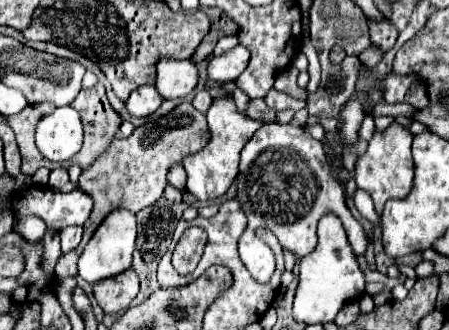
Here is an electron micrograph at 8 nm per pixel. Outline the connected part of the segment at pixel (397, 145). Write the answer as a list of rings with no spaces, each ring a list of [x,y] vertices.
[[[394,123],[384,131],[376,131],[368,143],[366,153],[358,157],[356,183],[360,189],[364,189],[372,197],[378,215],[382,213],[384,203],[388,199],[400,199],[400,197],[404,199],[408,195],[408,191],[412,191],[412,187],[414,187],[414,161],[412,161],[412,153],[410,153],[412,139],[414,139],[414,135],[408,129]]]

